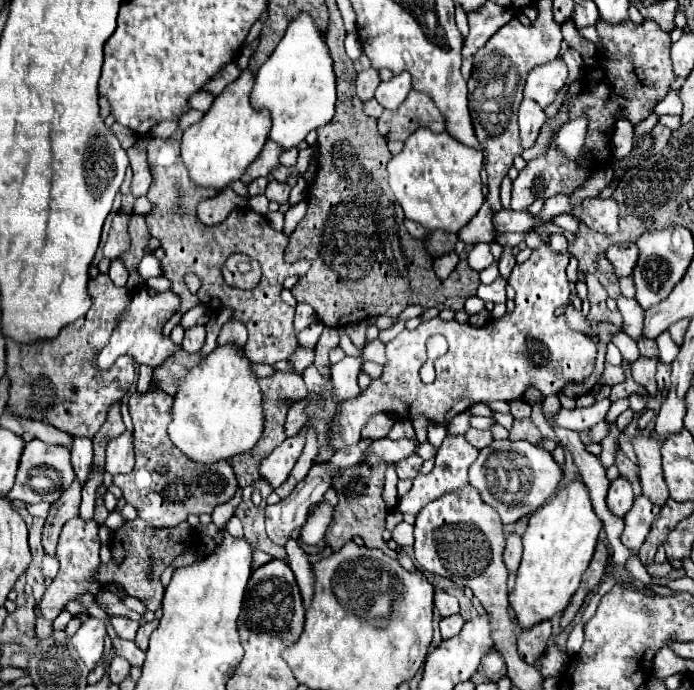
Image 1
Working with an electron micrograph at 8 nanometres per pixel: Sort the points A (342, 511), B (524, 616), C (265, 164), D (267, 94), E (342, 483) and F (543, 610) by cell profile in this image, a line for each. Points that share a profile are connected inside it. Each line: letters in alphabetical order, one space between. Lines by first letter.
A E
B F
C
D

